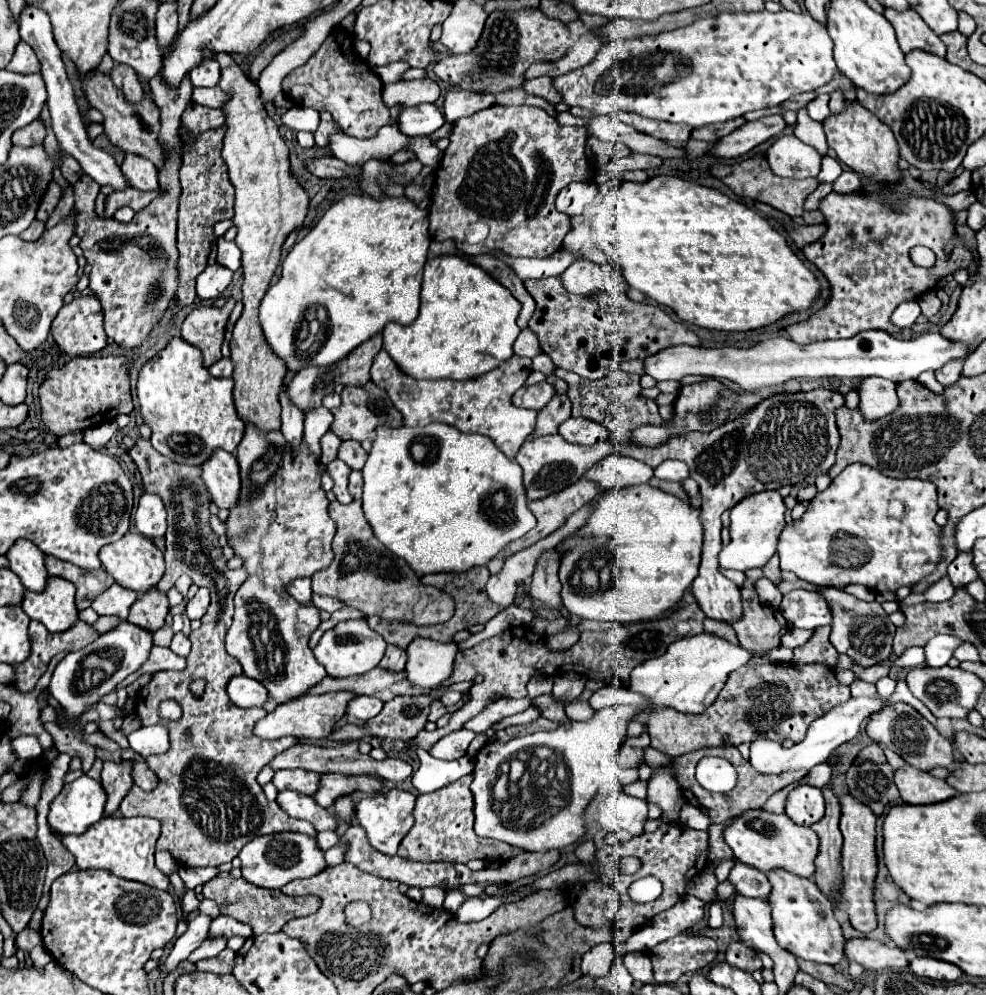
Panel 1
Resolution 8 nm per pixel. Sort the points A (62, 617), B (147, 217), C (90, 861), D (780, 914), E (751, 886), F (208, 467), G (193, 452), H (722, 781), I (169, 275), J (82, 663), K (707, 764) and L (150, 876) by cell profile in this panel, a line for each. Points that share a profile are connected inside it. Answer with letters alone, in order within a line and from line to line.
A
B I
C L
D
E
F
G
H K
J

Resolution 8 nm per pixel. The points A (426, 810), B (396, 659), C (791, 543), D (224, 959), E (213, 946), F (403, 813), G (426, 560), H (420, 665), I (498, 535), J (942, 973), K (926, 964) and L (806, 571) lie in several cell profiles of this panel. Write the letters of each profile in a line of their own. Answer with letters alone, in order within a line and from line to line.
A
B
C L
D
E
F
G I
H
J K

